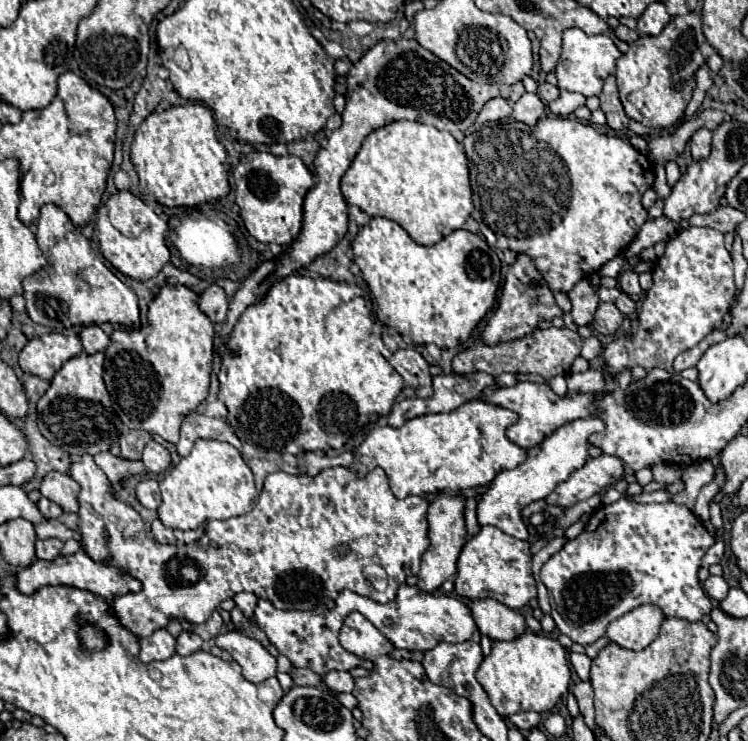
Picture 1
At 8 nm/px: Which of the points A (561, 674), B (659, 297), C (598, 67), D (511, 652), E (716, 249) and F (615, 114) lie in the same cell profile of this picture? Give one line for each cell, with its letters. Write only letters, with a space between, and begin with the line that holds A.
A D
B E
C
F

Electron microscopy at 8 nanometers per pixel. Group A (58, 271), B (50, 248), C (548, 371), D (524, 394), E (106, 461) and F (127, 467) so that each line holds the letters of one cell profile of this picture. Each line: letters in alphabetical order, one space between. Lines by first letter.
A B
C
D
E F

